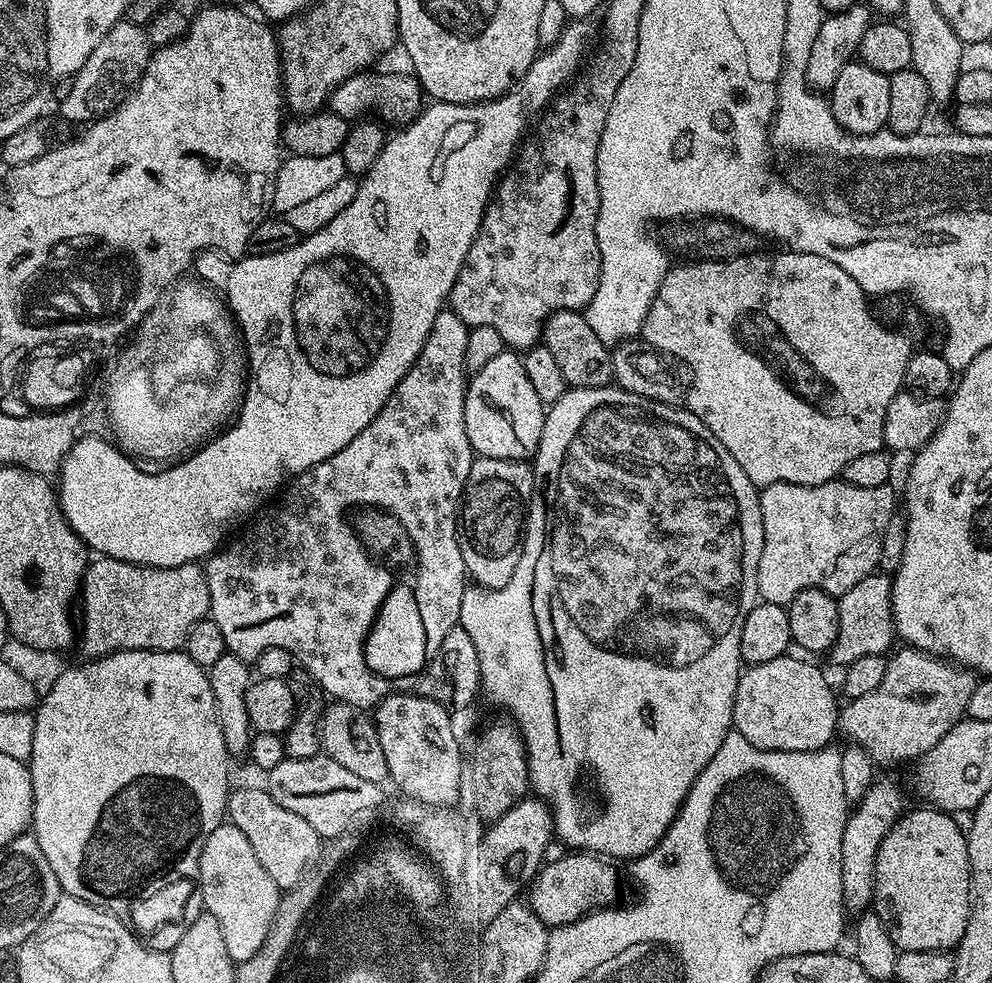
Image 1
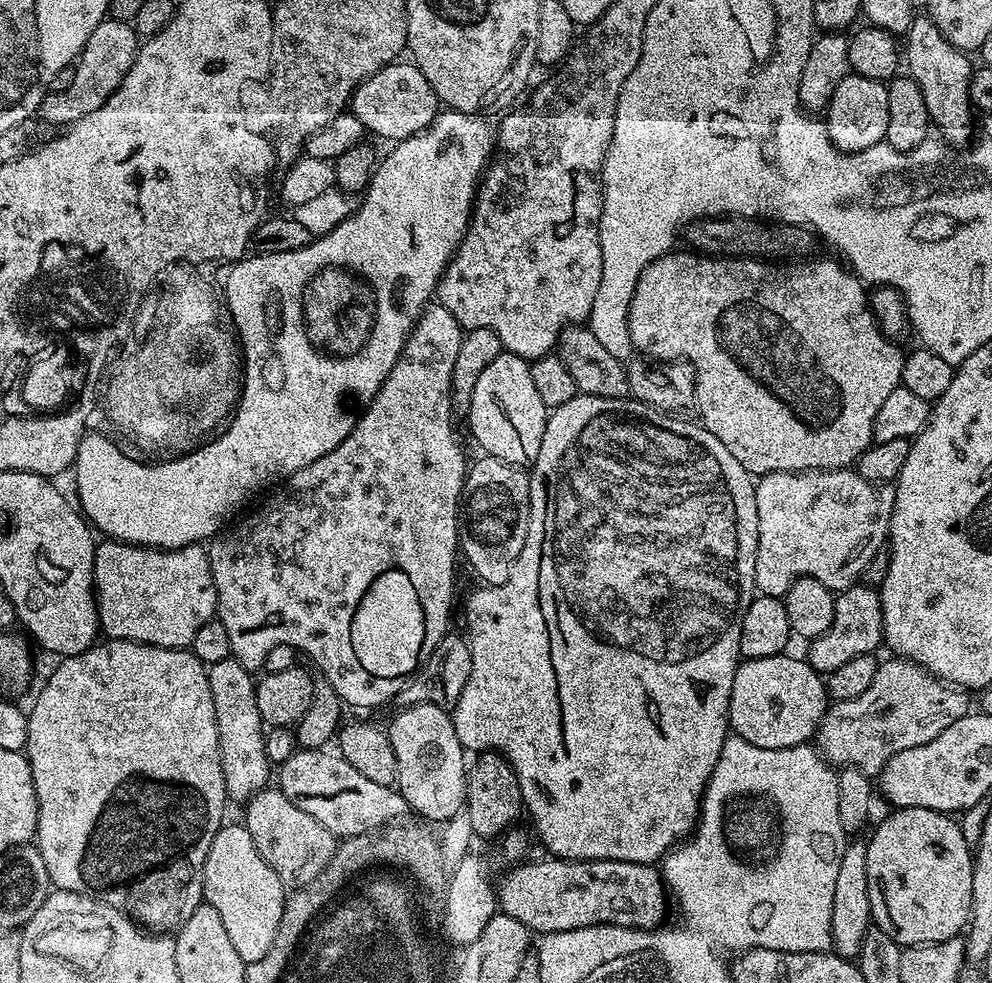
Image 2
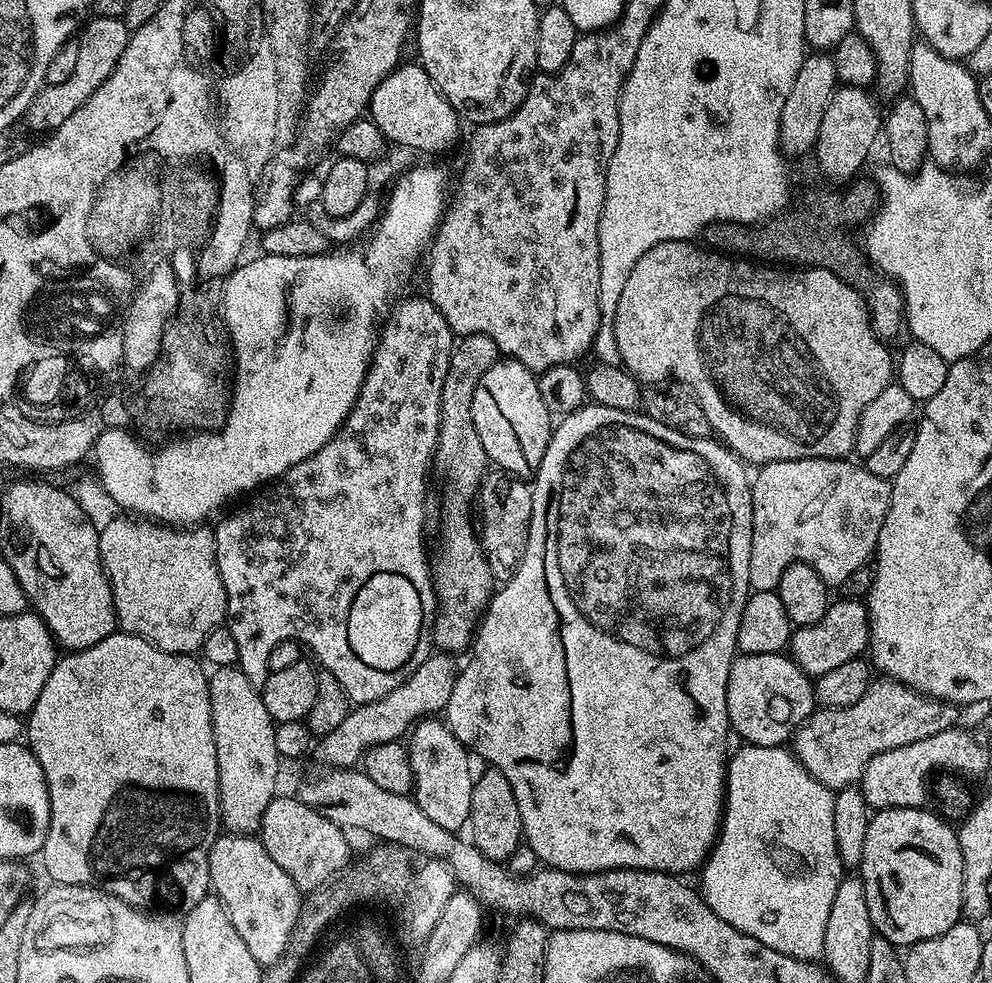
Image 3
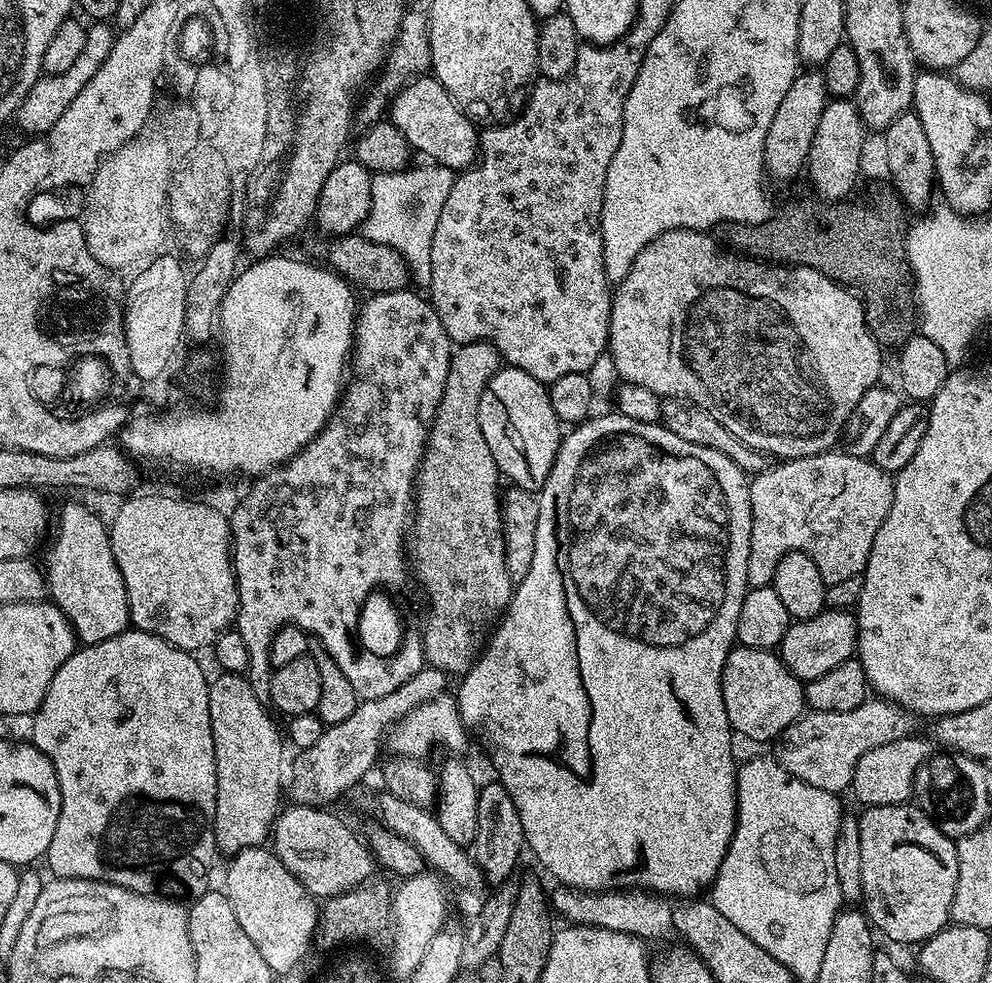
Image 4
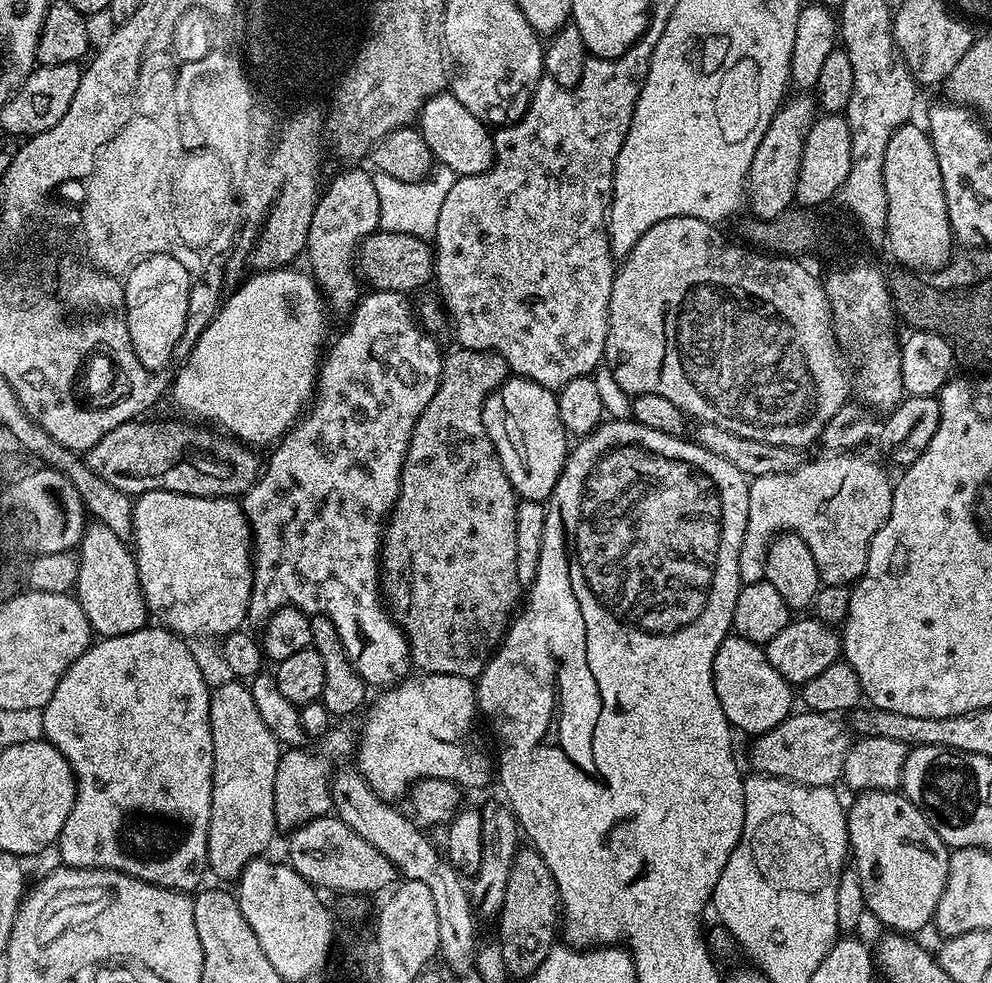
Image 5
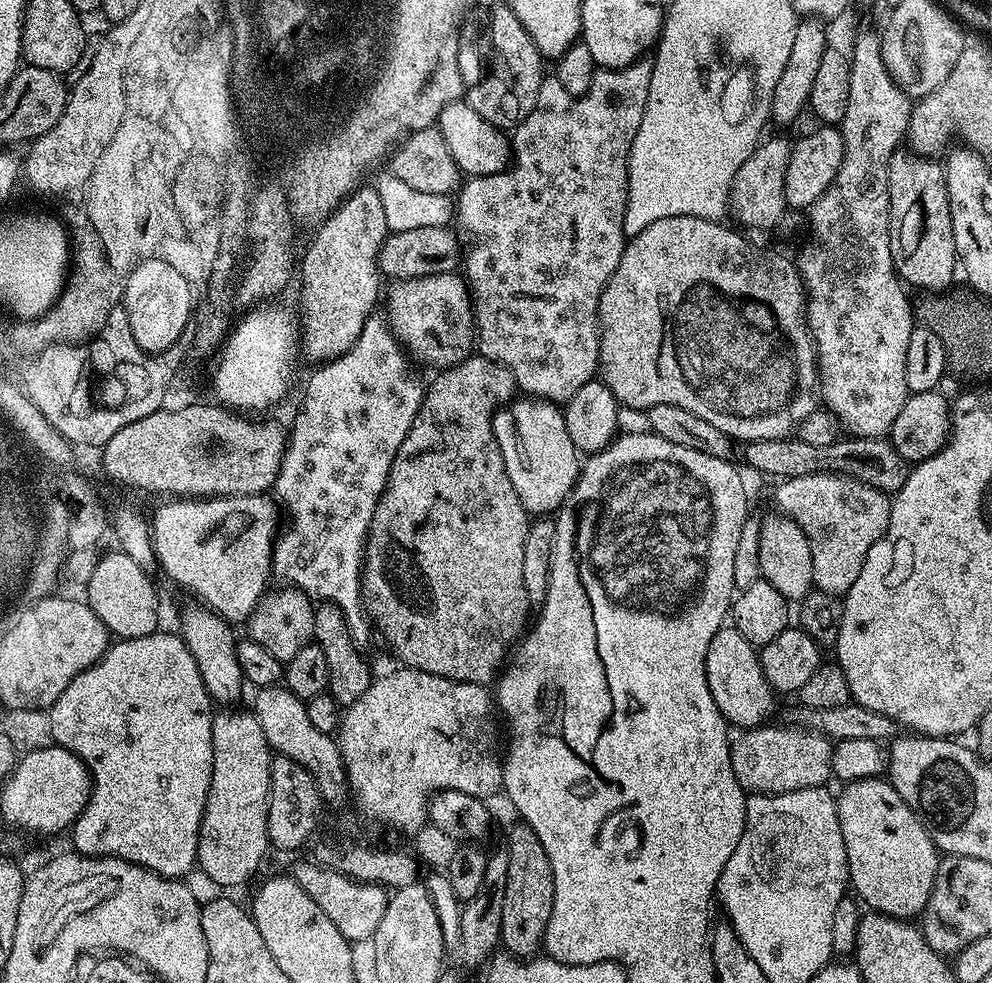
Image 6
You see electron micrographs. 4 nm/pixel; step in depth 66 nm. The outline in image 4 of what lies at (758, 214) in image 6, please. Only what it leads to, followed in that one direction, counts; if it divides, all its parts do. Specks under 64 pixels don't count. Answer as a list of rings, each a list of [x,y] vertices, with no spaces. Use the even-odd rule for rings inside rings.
[[[804,70],[790,82],[782,103],[778,105],[774,118],[770,118],[770,130],[766,130],[764,143],[764,166],[769,177],[776,180],[792,180],[805,171],[810,154],[810,142],[818,131],[818,121],[830,97],[826,90],[824,73],[820,70]]]

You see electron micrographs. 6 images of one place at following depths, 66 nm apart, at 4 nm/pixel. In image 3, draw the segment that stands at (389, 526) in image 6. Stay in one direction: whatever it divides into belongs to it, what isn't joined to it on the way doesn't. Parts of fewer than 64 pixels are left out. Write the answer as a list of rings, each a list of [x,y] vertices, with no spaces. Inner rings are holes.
[[[486,334],[459,337],[455,341],[450,366],[446,370],[446,382],[442,382],[440,433],[434,464],[437,469],[440,467],[444,475],[444,493],[440,496],[440,545],[434,548],[434,563],[431,565],[432,583],[436,586],[436,624],[432,628],[432,643],[439,651],[449,654],[457,654],[463,648],[465,651],[471,645],[484,609],[494,595],[494,577],[484,557],[484,548],[480,545],[478,528],[474,523],[476,494],[480,491],[480,483],[490,471],[490,461],[482,446],[482,438],[478,438],[478,430],[474,430],[474,390],[478,390],[482,374],[486,374],[486,370],[490,370],[490,366],[494,366],[501,356],[494,338]]]

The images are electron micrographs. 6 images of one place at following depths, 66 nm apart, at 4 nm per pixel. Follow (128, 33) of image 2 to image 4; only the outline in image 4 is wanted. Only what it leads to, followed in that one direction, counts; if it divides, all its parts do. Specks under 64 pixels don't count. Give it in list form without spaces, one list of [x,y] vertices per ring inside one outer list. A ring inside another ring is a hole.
[[[93,23],[88,28],[88,44],[82,50],[82,54],[78,54],[74,66],[70,66],[70,70],[66,70],[62,74],[41,75],[40,79],[34,82],[30,94],[26,94],[26,98],[16,109],[14,120],[21,133],[43,134],[49,132],[54,126],[54,122],[58,122],[58,118],[62,118],[62,114],[66,114],[66,106],[70,106],[70,102],[74,102],[74,98],[78,98],[78,94],[82,94],[82,86],[86,86],[86,82],[90,82],[90,78],[94,78],[94,74],[98,74],[102,62],[106,62],[106,58],[114,46],[116,38],[117,33],[111,23]]]

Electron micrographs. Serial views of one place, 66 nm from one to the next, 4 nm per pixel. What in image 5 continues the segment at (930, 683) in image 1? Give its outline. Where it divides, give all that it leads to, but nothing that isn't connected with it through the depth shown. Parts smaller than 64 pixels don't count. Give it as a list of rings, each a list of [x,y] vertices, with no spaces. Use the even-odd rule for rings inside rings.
[[[800,710],[790,714],[774,730],[764,732],[755,737],[752,743],[752,764],[762,776],[777,776],[780,780],[789,780],[795,784],[805,784],[811,788],[832,788],[835,780],[839,781],[844,774],[846,754],[850,747],[850,732],[847,727],[839,724],[835,715],[826,712],[809,712]]]

